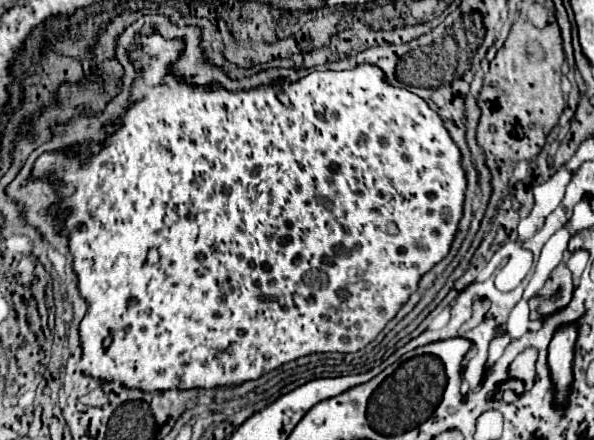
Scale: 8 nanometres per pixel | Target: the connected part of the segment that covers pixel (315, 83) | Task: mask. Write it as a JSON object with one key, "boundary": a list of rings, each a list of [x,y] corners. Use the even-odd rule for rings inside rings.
{"boundary":[[[144,28],[136,36],[136,48],[128,50],[128,58],[138,74],[132,82],[130,106],[122,116],[122,126],[108,134],[102,150],[96,154],[82,154],[80,158],[62,150],[44,152],[36,158],[30,174],[30,178],[48,182],[56,180],[60,188],[60,200],[50,208],[64,214],[60,232],[68,238],[78,292],[88,302],[88,312],[78,326],[84,376],[94,376],[102,382],[120,382],[124,388],[138,388],[142,392],[216,386],[234,388],[300,356],[316,352],[348,354],[362,350],[408,302],[416,292],[420,278],[450,252],[458,232],[464,208],[466,174],[462,166],[456,166],[460,164],[460,150],[450,140],[450,134],[446,134],[442,118],[426,104],[426,100],[414,96],[414,92],[390,84],[386,74],[374,64],[358,64],[340,72],[314,70],[296,82],[282,78],[278,84],[228,92],[220,84],[192,86],[180,82],[172,74],[172,66],[182,52],[182,40],[164,38],[162,34]],[[152,246],[158,248],[160,260],[156,266],[146,266],[146,252]],[[110,332],[112,344],[104,348],[102,342]]]}

